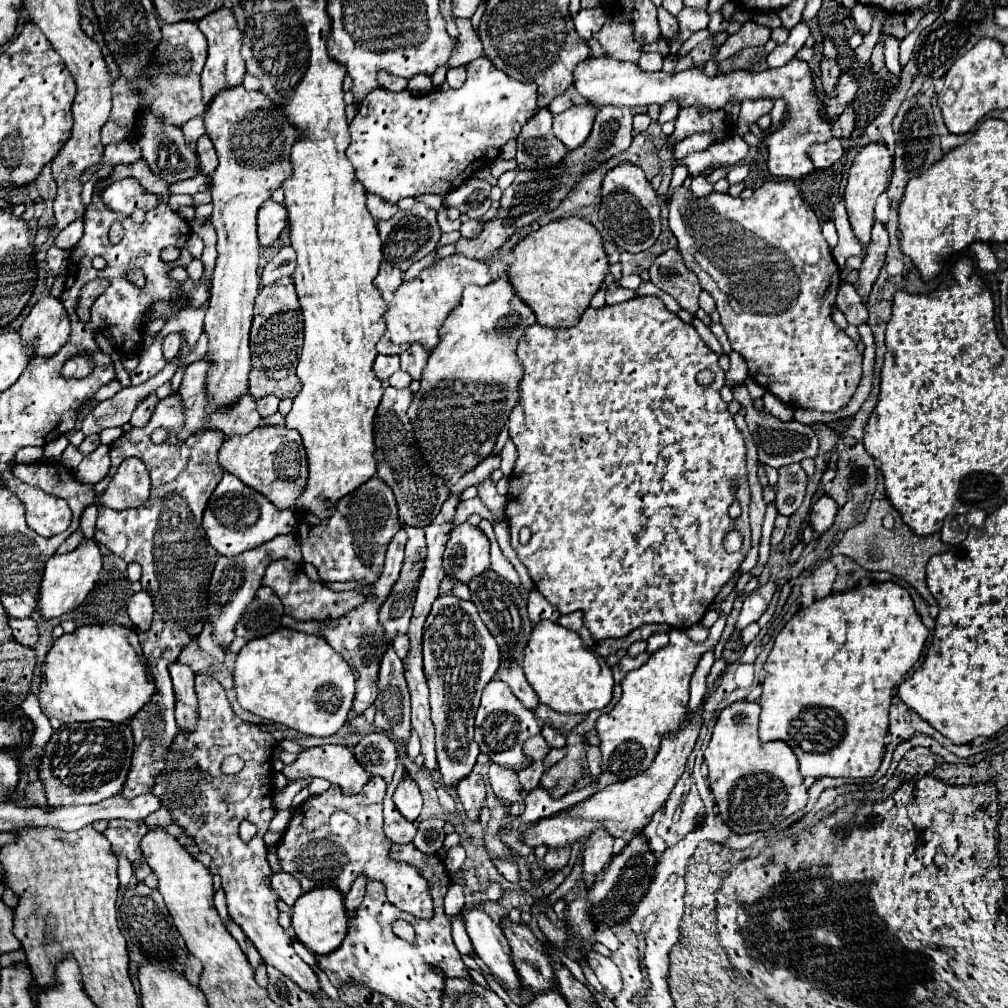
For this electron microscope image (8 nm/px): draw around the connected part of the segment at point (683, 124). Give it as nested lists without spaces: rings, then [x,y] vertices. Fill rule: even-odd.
[[[685,107],[679,111],[675,121],[675,131],[669,137],[671,143],[679,143],[685,137],[701,131],[713,131],[719,139],[725,139],[731,133],[731,127],[725,121],[723,109],[697,109],[697,107]]]

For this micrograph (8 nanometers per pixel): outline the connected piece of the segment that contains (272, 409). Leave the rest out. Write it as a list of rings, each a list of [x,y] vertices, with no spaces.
[[[271,395],[271,397],[261,397],[261,399],[257,399],[255,403],[257,403],[259,415],[261,415],[261,417],[267,417],[267,415],[277,413],[277,403],[279,403],[279,399],[277,399],[275,395]]]

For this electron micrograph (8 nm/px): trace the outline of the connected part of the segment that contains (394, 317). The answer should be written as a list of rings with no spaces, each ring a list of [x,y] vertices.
[[[451,255],[435,261],[431,267],[423,269],[417,279],[403,281],[401,287],[393,293],[393,299],[387,305],[387,335],[393,343],[423,343],[429,351],[439,343],[439,329],[445,317],[455,309],[461,299],[461,293],[467,285],[487,285],[491,283],[489,267],[483,261],[469,259],[465,255]]]

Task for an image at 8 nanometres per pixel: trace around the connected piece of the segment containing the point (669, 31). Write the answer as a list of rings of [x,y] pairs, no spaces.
[[[659,7],[659,27],[661,27],[661,33],[667,37],[667,39],[673,39],[679,31],[679,25],[677,25],[677,19],[665,11],[663,7]]]

